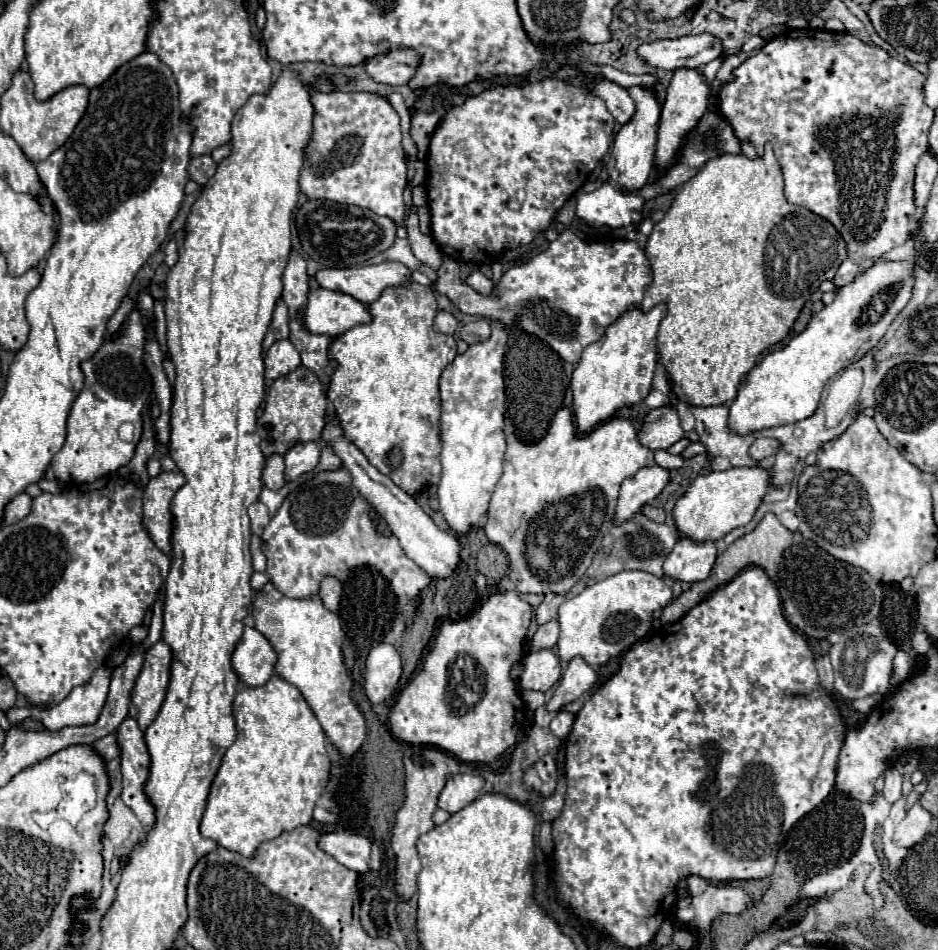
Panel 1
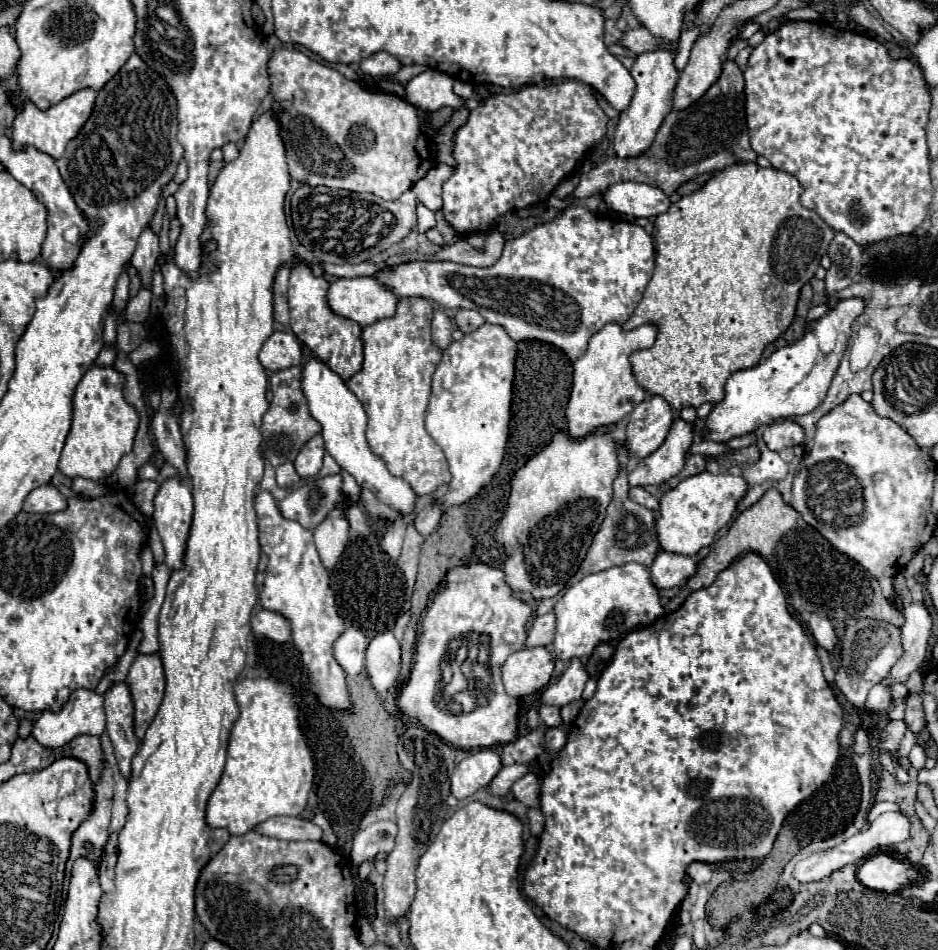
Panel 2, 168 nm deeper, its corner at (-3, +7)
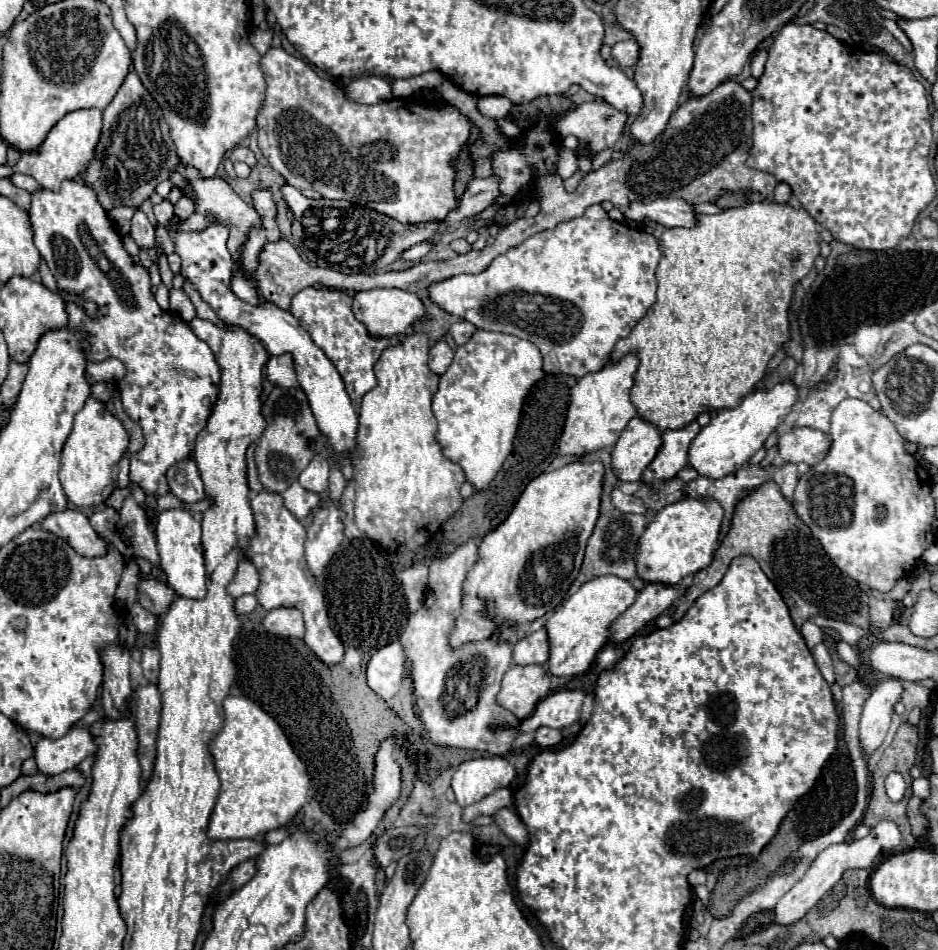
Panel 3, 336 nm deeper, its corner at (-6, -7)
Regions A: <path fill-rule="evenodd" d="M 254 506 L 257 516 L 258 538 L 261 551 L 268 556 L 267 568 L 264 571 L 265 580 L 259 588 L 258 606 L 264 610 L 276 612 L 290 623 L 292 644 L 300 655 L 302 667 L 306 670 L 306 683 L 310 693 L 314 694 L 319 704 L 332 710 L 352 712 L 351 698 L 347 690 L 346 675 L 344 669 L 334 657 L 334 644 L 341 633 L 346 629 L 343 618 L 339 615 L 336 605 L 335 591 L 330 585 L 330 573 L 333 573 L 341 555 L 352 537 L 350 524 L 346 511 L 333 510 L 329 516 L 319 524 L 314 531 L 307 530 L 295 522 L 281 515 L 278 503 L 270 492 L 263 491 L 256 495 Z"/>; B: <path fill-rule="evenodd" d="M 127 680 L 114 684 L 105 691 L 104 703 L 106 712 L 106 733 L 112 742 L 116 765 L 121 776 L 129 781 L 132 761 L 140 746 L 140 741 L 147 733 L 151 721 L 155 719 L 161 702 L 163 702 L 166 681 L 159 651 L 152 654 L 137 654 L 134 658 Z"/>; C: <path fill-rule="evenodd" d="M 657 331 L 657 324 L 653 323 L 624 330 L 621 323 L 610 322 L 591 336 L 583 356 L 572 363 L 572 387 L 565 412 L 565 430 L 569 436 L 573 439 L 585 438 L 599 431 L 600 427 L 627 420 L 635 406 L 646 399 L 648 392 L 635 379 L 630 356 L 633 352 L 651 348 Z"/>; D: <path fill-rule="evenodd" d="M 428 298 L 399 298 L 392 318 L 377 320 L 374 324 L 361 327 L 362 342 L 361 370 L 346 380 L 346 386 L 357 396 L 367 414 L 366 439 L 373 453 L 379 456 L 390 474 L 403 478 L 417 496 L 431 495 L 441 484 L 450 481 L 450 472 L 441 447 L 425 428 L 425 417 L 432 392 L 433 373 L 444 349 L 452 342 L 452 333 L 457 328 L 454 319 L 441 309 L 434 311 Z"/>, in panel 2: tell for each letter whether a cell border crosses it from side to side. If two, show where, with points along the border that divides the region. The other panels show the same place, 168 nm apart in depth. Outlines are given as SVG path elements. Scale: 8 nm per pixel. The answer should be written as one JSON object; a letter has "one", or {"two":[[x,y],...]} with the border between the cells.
{"A":{"two":[[313,531],[314,546],[320,563],[329,573]]},"B":{"two":[[126,681],[125,683],[134,709],[133,730],[136,737],[140,740]]},"C":"one","D":{"two":[[434,311],[430,325],[431,339],[443,349]]}}

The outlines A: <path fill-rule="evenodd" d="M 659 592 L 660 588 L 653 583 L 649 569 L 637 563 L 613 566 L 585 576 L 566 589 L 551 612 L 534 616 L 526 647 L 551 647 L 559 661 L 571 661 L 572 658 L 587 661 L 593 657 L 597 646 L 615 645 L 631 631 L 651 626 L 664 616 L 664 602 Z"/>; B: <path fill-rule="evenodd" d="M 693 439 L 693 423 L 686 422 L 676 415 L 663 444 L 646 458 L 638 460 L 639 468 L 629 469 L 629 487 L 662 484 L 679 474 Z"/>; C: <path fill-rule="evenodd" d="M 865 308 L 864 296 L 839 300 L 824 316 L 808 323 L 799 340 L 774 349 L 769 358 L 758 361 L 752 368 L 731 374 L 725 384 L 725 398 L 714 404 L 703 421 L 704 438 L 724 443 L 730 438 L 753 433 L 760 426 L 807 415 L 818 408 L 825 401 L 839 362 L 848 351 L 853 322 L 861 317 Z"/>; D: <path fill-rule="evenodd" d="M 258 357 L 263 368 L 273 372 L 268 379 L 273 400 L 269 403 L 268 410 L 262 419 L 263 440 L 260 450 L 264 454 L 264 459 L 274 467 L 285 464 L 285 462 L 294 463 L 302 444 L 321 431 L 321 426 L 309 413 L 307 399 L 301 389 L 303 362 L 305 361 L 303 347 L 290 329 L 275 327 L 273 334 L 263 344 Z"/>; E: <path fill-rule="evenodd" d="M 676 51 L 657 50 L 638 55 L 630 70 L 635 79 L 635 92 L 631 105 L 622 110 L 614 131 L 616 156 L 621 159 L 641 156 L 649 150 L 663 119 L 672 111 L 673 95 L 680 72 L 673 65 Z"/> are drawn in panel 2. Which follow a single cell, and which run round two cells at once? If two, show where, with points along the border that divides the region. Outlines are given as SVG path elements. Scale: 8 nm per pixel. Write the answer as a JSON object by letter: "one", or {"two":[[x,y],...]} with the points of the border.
{"A":{"two":[[552,610],[555,616],[555,630],[551,646]]},"B":"one","C":"one","D":{"two":[[302,364],[284,367],[273,373]]},"E":"one"}

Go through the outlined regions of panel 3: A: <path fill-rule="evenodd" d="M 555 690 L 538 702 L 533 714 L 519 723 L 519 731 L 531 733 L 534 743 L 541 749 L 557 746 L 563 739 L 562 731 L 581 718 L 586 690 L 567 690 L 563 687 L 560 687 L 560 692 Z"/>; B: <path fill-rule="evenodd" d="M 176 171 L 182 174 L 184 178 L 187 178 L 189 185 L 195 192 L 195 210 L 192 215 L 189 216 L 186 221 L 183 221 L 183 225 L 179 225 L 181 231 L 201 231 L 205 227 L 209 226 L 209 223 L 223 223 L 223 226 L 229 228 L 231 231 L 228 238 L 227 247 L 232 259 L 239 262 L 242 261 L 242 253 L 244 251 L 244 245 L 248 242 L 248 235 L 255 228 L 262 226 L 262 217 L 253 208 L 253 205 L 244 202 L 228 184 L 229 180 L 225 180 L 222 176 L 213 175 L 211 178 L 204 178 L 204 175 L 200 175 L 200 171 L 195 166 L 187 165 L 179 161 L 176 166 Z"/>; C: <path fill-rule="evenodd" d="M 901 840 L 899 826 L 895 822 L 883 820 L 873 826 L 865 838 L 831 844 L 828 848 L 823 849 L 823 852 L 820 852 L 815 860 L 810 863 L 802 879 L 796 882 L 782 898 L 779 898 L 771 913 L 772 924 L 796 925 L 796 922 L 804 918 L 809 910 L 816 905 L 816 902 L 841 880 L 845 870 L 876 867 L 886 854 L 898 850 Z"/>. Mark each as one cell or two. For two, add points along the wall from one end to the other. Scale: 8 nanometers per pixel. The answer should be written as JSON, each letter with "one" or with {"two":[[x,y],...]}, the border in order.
{"A":{"two":[[561,731],[555,727],[540,726],[532,734]]},"B":"one","C":"one"}

